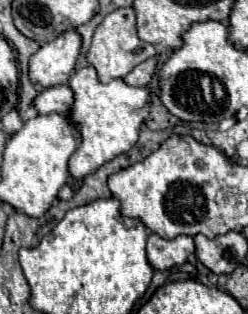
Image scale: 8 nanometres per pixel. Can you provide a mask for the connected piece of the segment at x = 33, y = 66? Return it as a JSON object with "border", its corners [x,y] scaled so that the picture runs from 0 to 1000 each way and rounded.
{"border":[[[258,99],[226,124],[161,143],[161,156],[113,194],[113,245],[153,277],[218,277],[274,258],[315,188],[323,111]]]}

